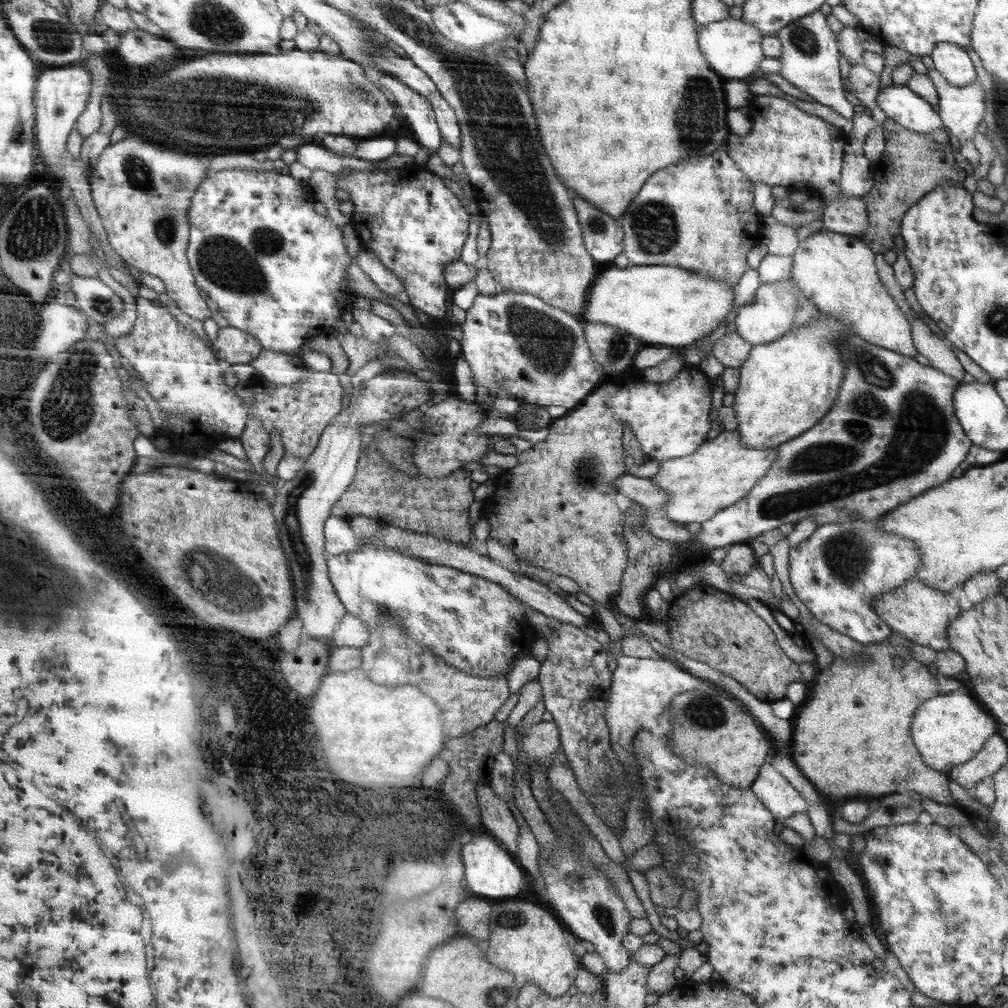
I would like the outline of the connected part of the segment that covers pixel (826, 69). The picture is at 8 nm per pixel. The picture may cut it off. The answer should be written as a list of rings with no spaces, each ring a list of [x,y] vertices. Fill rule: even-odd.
[[[820,9],[815,10],[812,14],[797,18],[776,35],[783,44],[782,54],[778,58],[781,63],[779,74],[782,78],[786,78],[790,84],[814,98],[816,102],[851,120],[855,112],[852,103],[846,100],[846,90],[842,86],[839,66],[841,51],[836,46],[834,31],[827,23],[827,16]]]

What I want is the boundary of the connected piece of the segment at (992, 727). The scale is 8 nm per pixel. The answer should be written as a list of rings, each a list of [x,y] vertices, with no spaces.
[[[961,686],[952,694],[942,694],[924,702],[912,720],[914,744],[920,754],[924,754],[924,762],[930,762],[929,766],[936,771],[948,771],[954,766],[969,762],[976,752],[982,750],[986,740],[998,732],[996,720],[976,704],[968,690]]]

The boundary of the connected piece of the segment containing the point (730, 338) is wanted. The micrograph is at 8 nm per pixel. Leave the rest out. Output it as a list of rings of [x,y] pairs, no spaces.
[[[729,332],[722,339],[718,339],[712,347],[713,355],[728,368],[739,368],[751,356],[754,349],[742,335]]]

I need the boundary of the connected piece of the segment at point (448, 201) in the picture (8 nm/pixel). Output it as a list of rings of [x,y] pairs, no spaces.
[[[412,164],[407,170],[398,167],[384,167],[368,172],[353,171],[346,176],[337,176],[339,189],[350,193],[353,216],[350,222],[360,237],[361,244],[382,261],[402,281],[408,296],[408,303],[422,310],[432,319],[442,318],[448,312],[448,286],[445,271],[448,264],[460,260],[460,250],[468,238],[468,218],[470,214],[462,208],[460,200],[444,186],[442,177],[434,176],[428,168]]]

